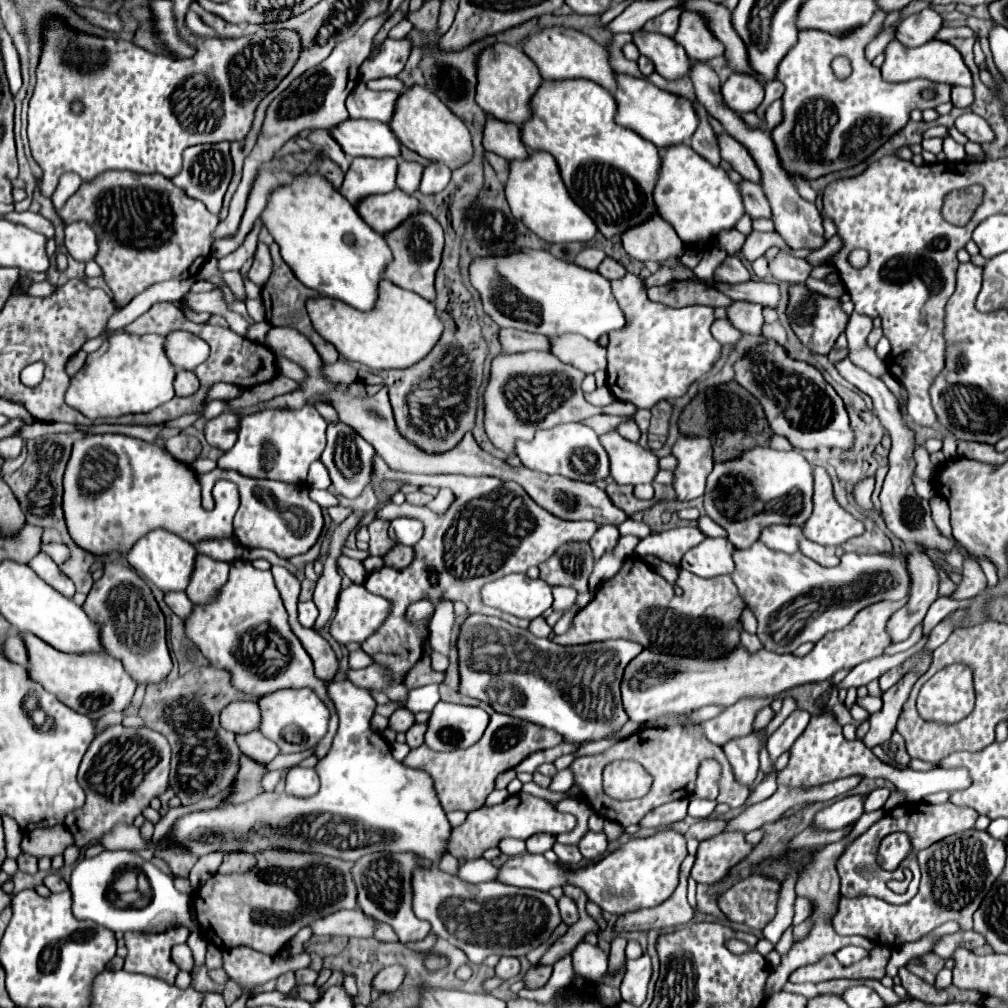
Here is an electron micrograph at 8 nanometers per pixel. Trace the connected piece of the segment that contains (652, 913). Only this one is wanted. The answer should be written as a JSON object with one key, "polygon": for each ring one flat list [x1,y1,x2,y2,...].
{"polygon":[[688,854,680,866,680,882,674,890,674,894,662,902,656,908,644,908,634,910,616,922,616,932,628,932,628,930,660,930,660,928,672,928,672,926,684,926,694,918,694,908,686,900,686,878,694,864,695,856]]}

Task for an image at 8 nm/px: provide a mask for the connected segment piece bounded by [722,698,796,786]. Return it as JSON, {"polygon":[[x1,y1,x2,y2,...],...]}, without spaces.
{"polygon":[[792,698,784,700,782,710,772,718,772,722,758,730,758,732,750,732,748,736,740,736,740,738,732,738,728,740,722,750,728,756,732,770,736,774,736,780,750,786,758,774,758,766,760,766,760,748,764,746,764,742,768,740,768,736,796,710,796,702]]}

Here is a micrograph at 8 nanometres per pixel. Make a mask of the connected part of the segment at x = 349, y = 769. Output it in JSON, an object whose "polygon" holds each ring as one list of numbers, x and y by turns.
{"polygon":[[350,680,328,682,328,696,334,702,340,724,328,754,316,764,316,772,320,776,320,790,316,796,298,798,288,794,262,792,244,804,224,804,212,810,188,812,168,828,168,832,156,842,156,848,178,846,196,858,210,852,256,854,276,848,284,852,318,852,322,856,336,856,340,860,358,860,360,856,376,850,390,850,414,852,430,862,438,862,446,852,446,840,452,826,448,824,446,814,436,798,430,776,394,760,388,740,370,728,376,702,368,690,354,686]]}

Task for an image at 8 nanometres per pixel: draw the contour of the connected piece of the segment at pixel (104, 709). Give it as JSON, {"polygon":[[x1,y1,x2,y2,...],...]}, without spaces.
{"polygon":[[24,634,24,642,28,644,30,654,30,678,44,686,50,694,54,694,62,704,72,708,78,714,88,716,92,722,102,718,108,712,124,712,134,698,136,680,128,676,120,660,112,658,106,652,100,654,66,654,34,634]]}

